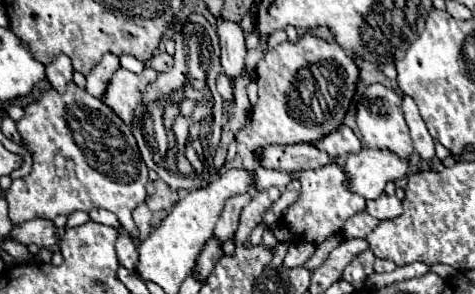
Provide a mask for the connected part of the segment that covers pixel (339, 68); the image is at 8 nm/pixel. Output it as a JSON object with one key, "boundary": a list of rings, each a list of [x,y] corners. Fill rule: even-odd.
{"boundary":[[[311,35],[299,37],[295,45],[279,43],[257,65],[259,101],[251,113],[251,121],[235,135],[251,151],[267,145],[313,143],[335,131],[353,99],[359,69],[353,55],[341,51],[337,43],[315,39]]]}

